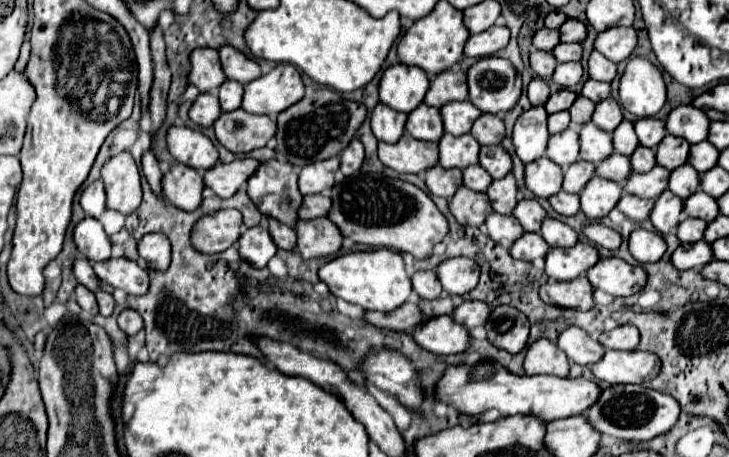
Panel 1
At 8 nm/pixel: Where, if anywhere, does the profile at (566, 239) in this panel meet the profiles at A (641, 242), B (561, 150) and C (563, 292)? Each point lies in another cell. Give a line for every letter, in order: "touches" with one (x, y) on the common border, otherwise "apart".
A: apart
B: apart
C: apart

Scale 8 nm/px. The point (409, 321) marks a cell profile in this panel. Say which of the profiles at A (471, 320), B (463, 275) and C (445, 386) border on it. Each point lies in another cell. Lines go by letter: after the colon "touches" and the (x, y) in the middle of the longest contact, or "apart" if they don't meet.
A: apart
B: apart
C: apart

